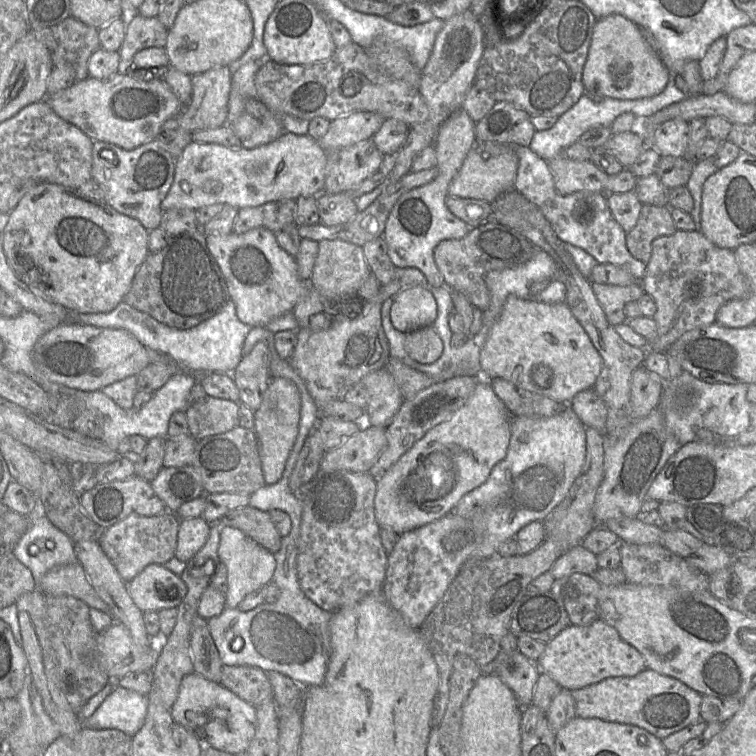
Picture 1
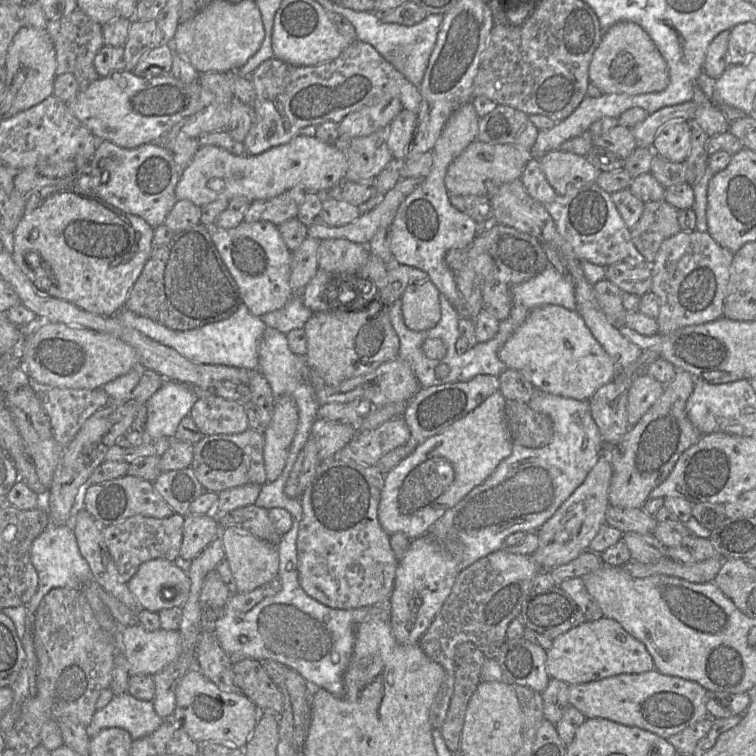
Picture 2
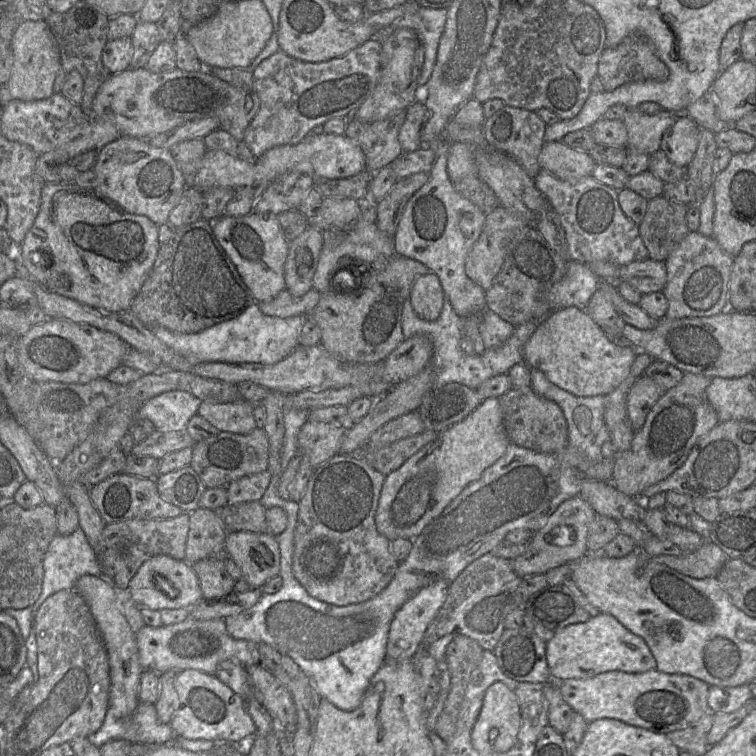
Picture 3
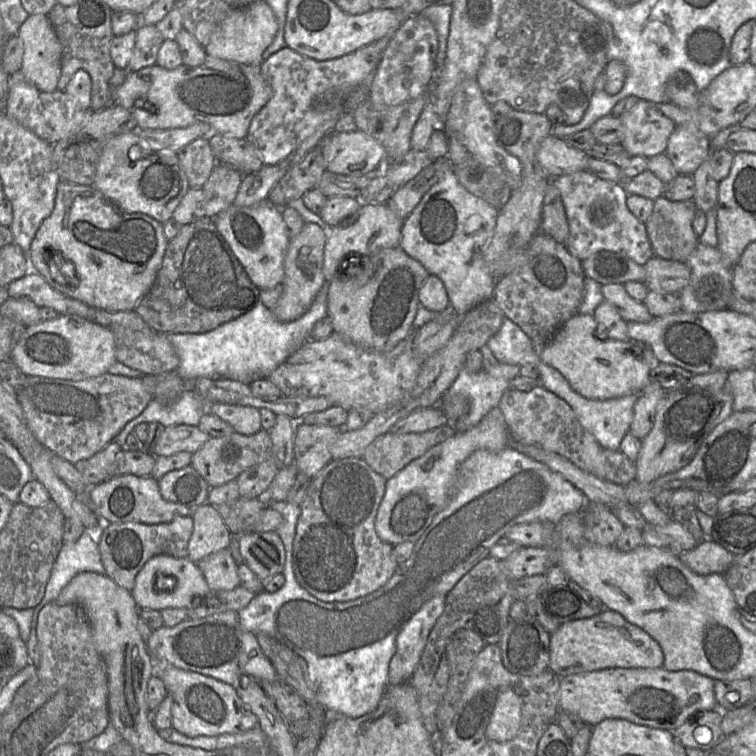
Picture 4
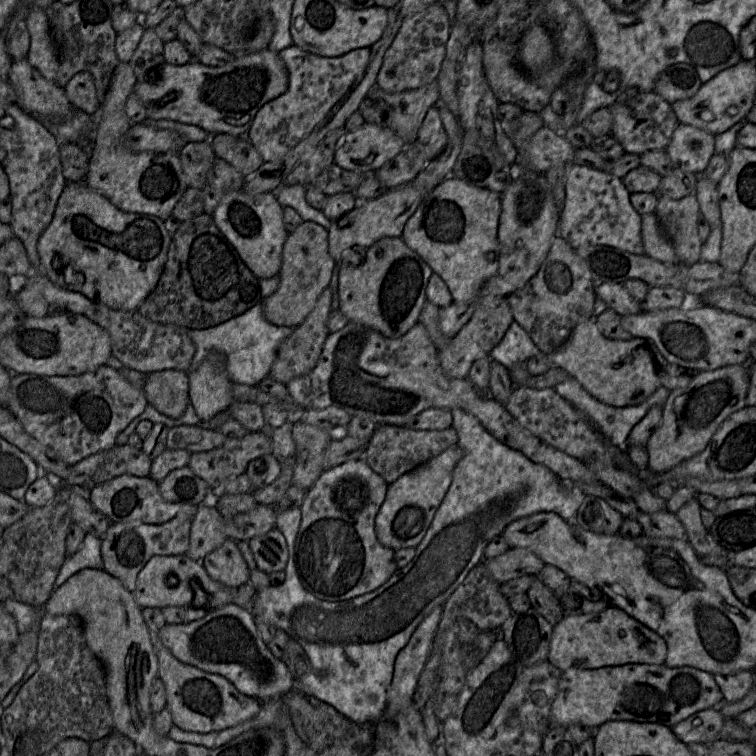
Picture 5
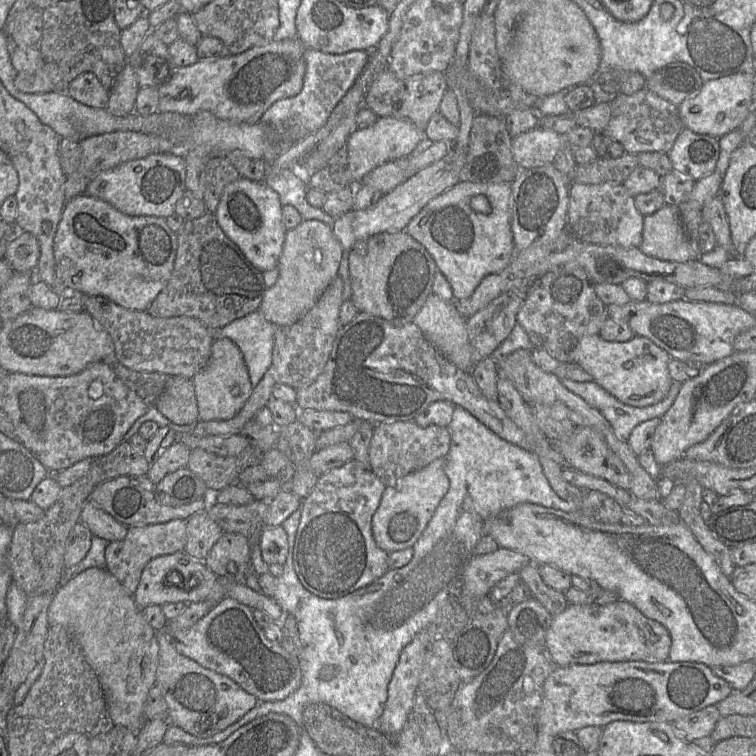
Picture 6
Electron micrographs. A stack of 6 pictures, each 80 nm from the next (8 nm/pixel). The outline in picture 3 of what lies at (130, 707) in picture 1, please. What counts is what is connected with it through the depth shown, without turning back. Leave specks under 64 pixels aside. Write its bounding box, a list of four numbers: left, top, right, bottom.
[88,702,174,748]

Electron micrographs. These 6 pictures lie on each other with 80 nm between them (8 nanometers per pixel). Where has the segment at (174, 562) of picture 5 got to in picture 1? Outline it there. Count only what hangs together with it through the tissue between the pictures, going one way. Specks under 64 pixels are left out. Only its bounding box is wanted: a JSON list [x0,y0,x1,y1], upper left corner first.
[127,564,187,612]

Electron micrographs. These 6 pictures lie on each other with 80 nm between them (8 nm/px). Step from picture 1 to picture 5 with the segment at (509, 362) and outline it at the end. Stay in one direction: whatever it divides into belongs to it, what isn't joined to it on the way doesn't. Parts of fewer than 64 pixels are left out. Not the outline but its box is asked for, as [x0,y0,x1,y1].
[548,319,668,407]

